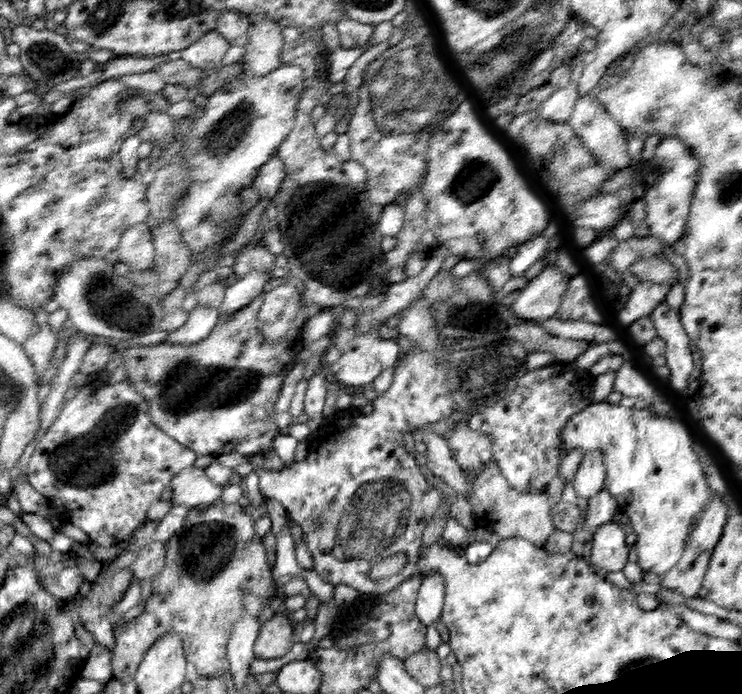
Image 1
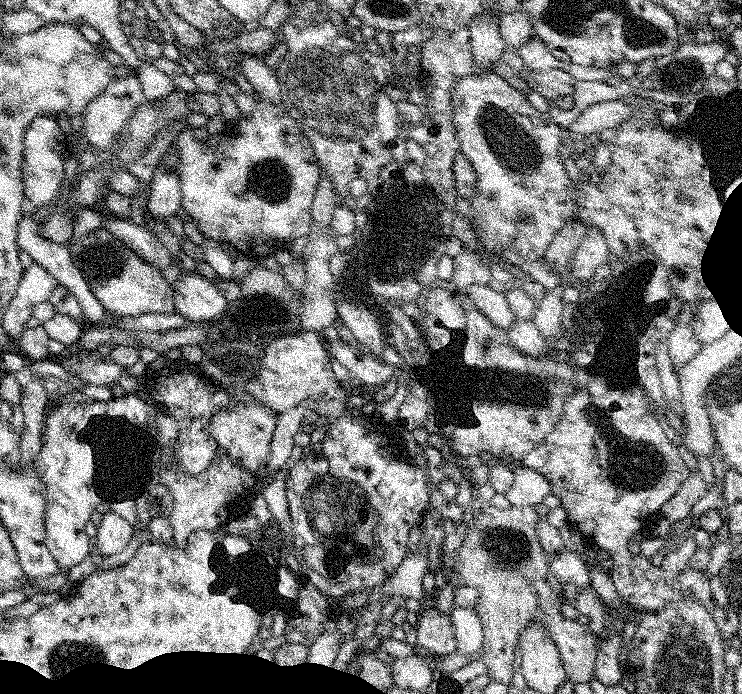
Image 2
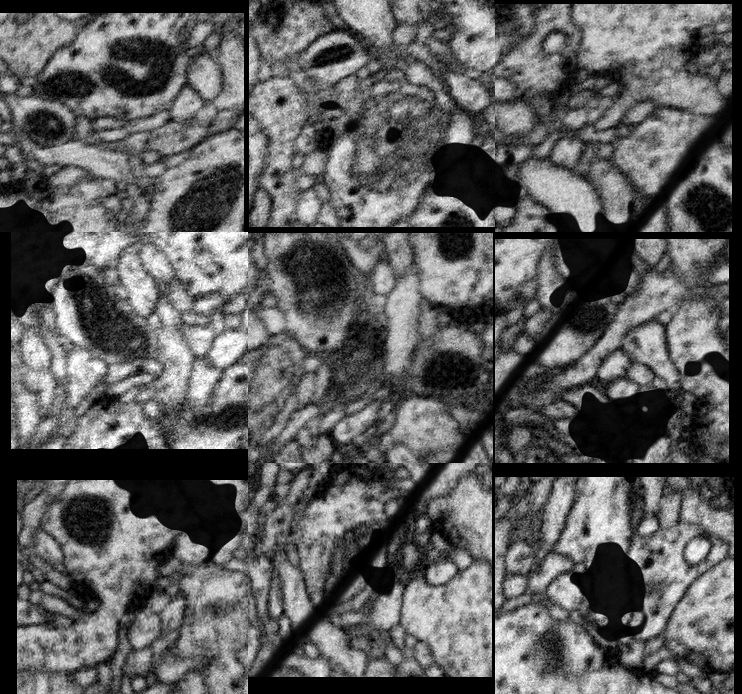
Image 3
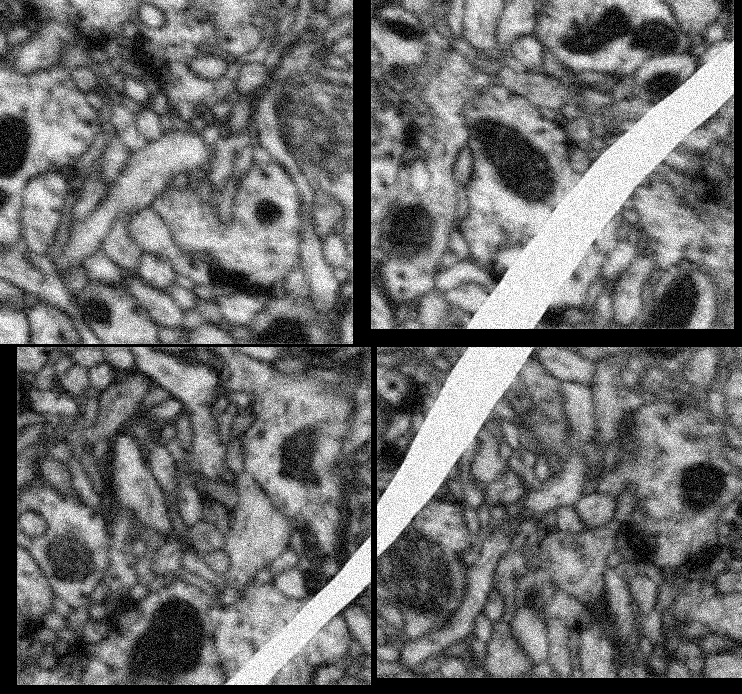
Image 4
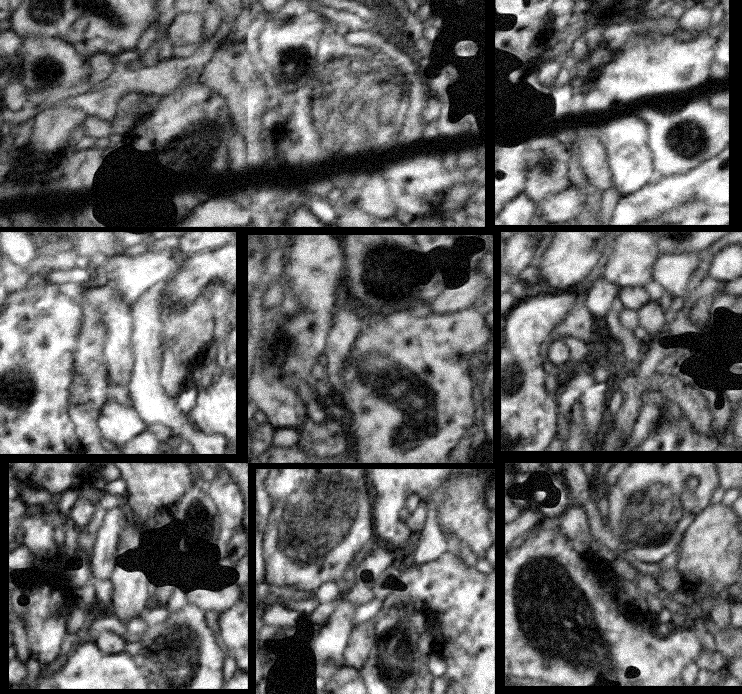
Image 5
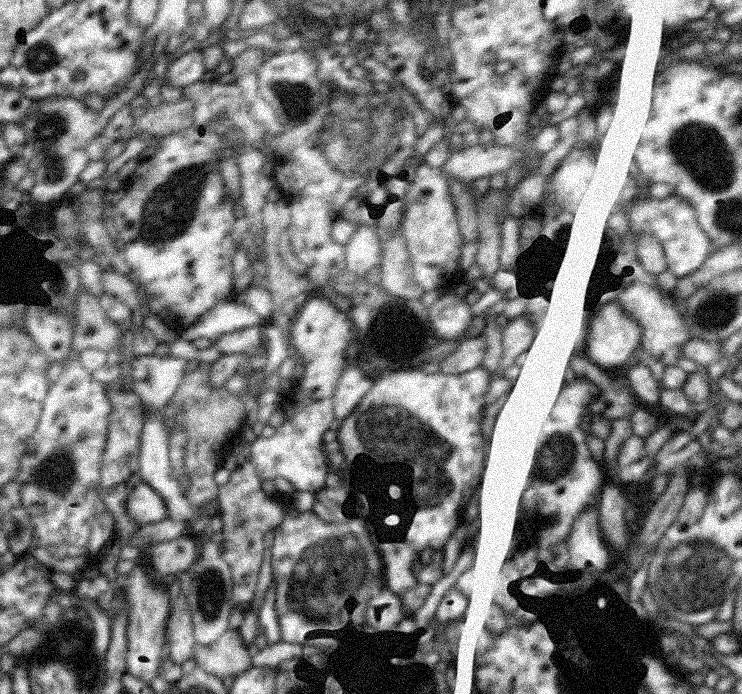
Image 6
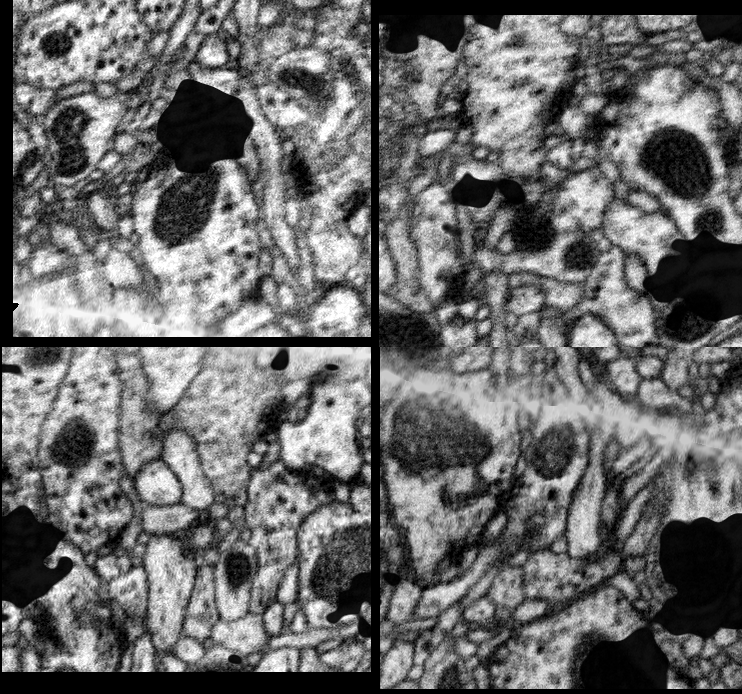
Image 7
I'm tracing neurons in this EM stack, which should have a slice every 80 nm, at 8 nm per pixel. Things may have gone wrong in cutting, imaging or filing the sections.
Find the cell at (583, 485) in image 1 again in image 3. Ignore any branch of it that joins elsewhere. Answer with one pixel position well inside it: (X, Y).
(555, 514)

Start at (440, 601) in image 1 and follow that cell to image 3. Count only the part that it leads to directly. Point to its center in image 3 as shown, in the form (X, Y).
(386, 615)

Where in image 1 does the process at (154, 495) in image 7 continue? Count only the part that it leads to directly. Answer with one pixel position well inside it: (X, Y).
(191, 486)

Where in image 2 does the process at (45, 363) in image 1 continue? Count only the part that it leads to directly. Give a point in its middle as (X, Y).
(682, 345)

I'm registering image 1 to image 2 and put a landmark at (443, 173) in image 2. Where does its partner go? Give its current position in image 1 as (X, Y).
(292, 169)

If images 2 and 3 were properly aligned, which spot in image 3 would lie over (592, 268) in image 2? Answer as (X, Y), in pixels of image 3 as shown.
(135, 293)

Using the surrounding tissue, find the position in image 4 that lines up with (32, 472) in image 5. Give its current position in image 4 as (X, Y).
(700, 549)

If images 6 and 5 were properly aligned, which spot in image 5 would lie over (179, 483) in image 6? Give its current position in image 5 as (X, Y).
(148, 401)

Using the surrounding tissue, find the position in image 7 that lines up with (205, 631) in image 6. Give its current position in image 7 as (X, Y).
(230, 614)

